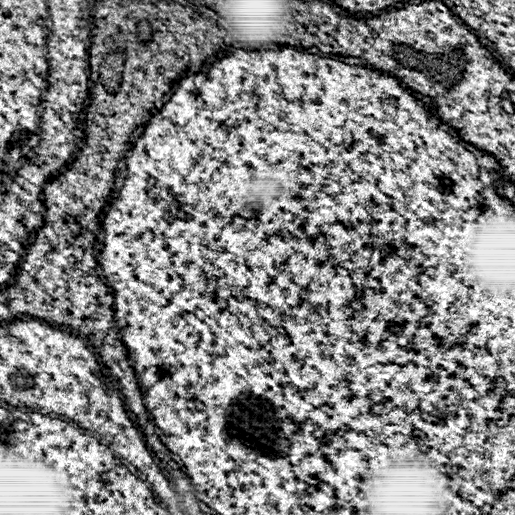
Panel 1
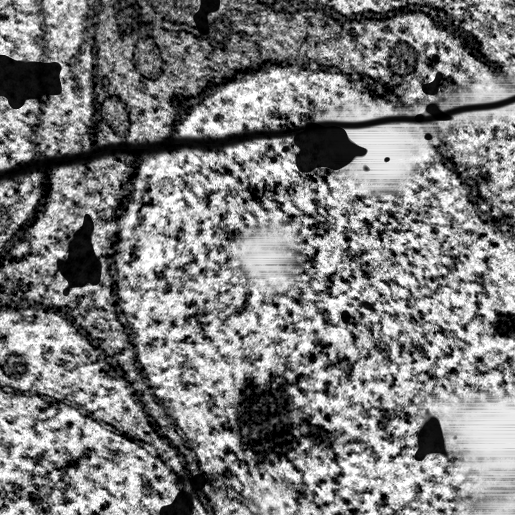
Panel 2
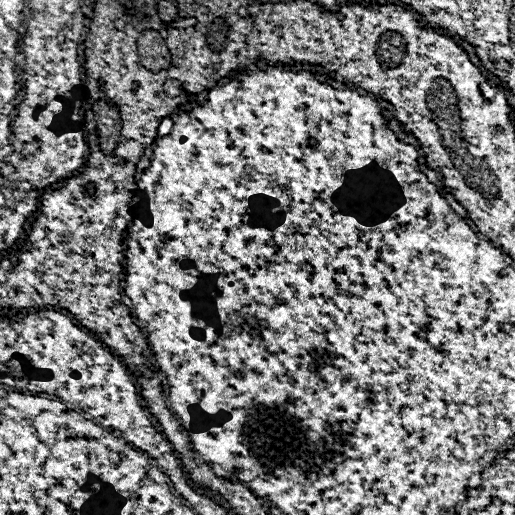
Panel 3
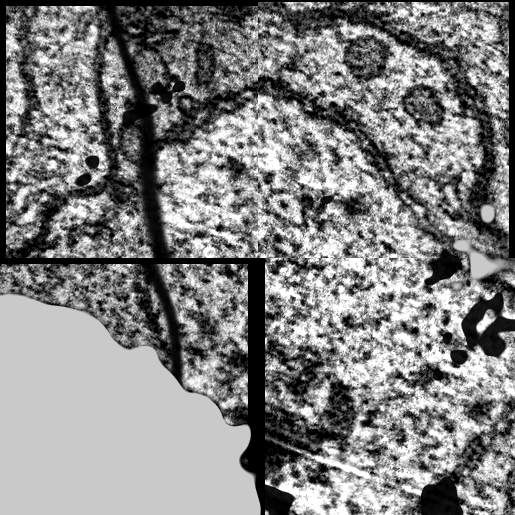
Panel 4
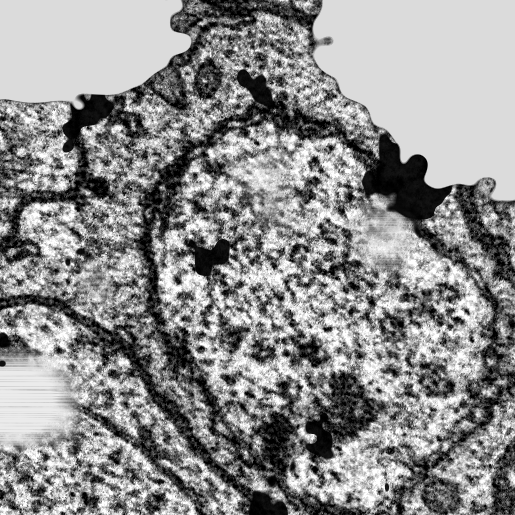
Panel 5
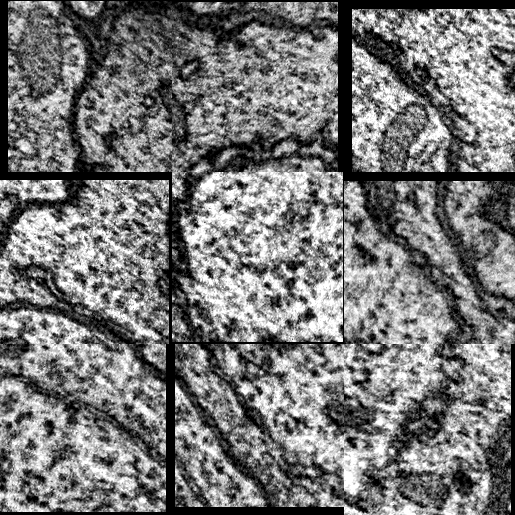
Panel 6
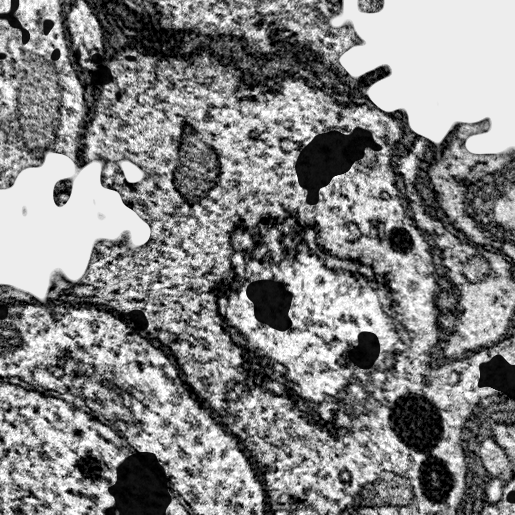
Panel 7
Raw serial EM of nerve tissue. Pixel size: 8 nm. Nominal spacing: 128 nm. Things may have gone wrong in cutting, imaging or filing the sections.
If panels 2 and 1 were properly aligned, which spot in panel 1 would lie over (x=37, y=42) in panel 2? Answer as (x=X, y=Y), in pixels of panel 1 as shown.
(x=36, y=19)

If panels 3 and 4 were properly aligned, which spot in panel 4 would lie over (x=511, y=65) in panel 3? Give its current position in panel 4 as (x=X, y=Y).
(x=501, y=67)

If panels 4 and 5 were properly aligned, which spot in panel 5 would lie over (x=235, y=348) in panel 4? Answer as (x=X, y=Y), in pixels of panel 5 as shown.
(x=258, y=340)

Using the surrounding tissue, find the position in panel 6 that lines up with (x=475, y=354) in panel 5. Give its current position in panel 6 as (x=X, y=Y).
(x=468, y=350)

